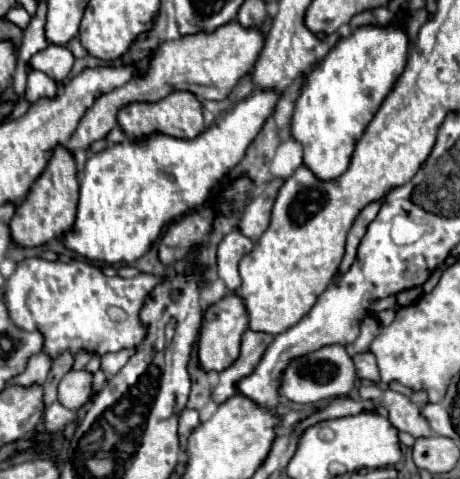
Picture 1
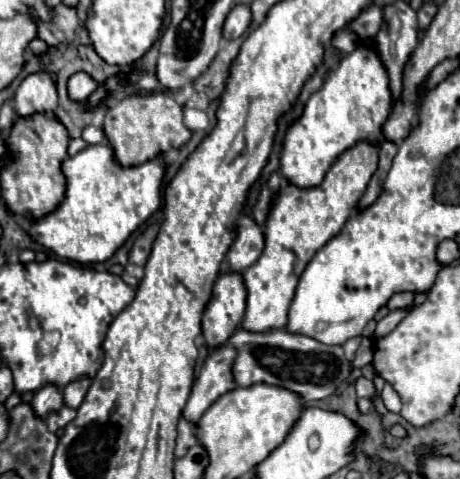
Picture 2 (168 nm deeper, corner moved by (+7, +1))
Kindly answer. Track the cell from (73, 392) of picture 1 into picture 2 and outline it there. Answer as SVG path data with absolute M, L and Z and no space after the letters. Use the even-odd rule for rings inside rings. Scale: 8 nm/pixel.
M49 384L49 388L41 388L41 392L35 394L31 404L33 404L33 410L37 412L37 416L45 418L49 412L65 406L63 390L61 388L53 388L53 384Z

